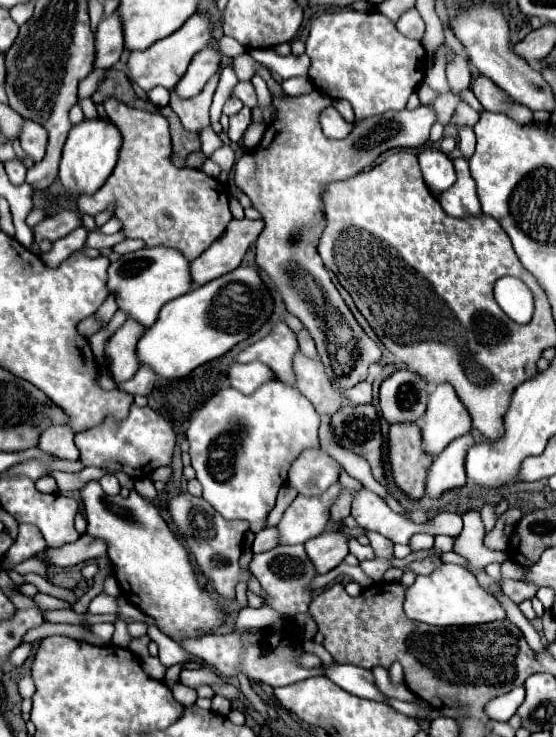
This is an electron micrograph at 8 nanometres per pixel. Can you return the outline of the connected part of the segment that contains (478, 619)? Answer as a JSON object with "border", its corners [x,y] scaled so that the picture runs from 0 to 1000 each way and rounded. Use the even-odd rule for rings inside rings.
{"border":[[[795,764],[773,780],[748,783],[748,788],[730,799],[727,832],[741,843],[795,848],[795,851],[867,848],[910,840],[910,829],[903,826],[903,821],[856,791],[856,783],[849,783],[845,775],[835,772],[831,767],[813,767],[813,764]]]}

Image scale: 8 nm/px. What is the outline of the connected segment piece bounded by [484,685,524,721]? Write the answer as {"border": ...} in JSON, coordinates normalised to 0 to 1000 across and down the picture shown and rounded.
{"border":[[[935,929],[935,932],[924,932],[921,938],[914,938],[914,940],[892,946],[892,948],[885,948],[874,957],[871,965],[888,978],[914,978],[928,967],[928,962],[935,959],[939,951],[942,951],[942,932]]]}

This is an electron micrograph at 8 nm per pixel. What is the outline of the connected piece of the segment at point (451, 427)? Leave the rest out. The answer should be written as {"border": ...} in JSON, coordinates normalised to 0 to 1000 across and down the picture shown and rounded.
{"border":[[[795,520],[773,533],[766,560],[752,577],[759,588],[759,609],[770,617],[791,617],[817,596],[845,585],[849,569],[820,541],[813,525]]]}

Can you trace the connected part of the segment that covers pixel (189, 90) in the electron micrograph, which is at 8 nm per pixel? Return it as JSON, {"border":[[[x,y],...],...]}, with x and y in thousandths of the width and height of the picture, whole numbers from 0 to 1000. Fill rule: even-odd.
{"border":[[[371,64],[356,69],[331,104],[320,110],[320,115],[309,121],[324,134],[342,134],[345,129],[356,129],[356,123],[367,118],[367,113],[381,104],[381,99],[396,91],[396,72],[385,64]]]}

